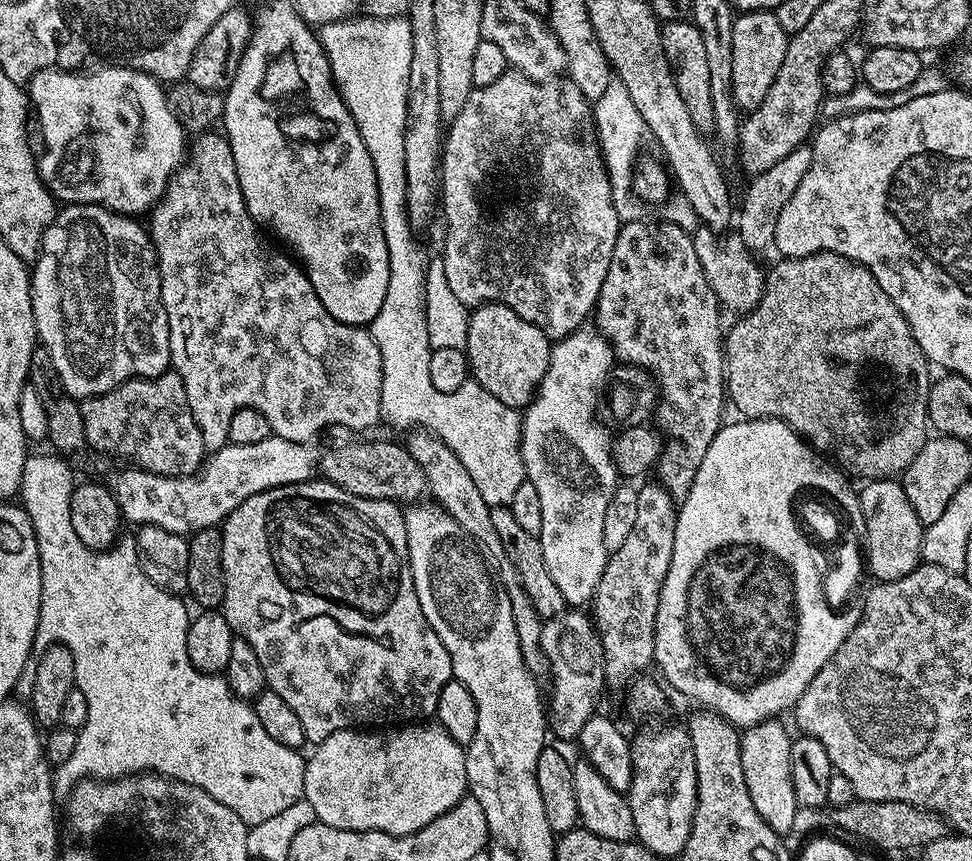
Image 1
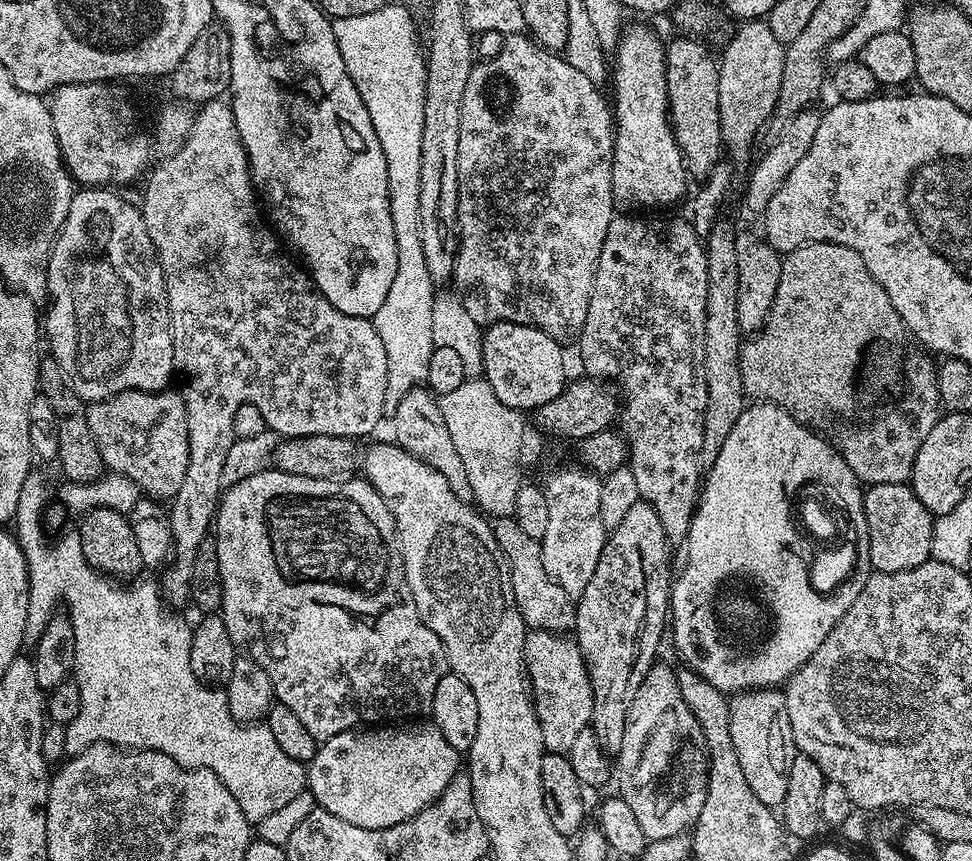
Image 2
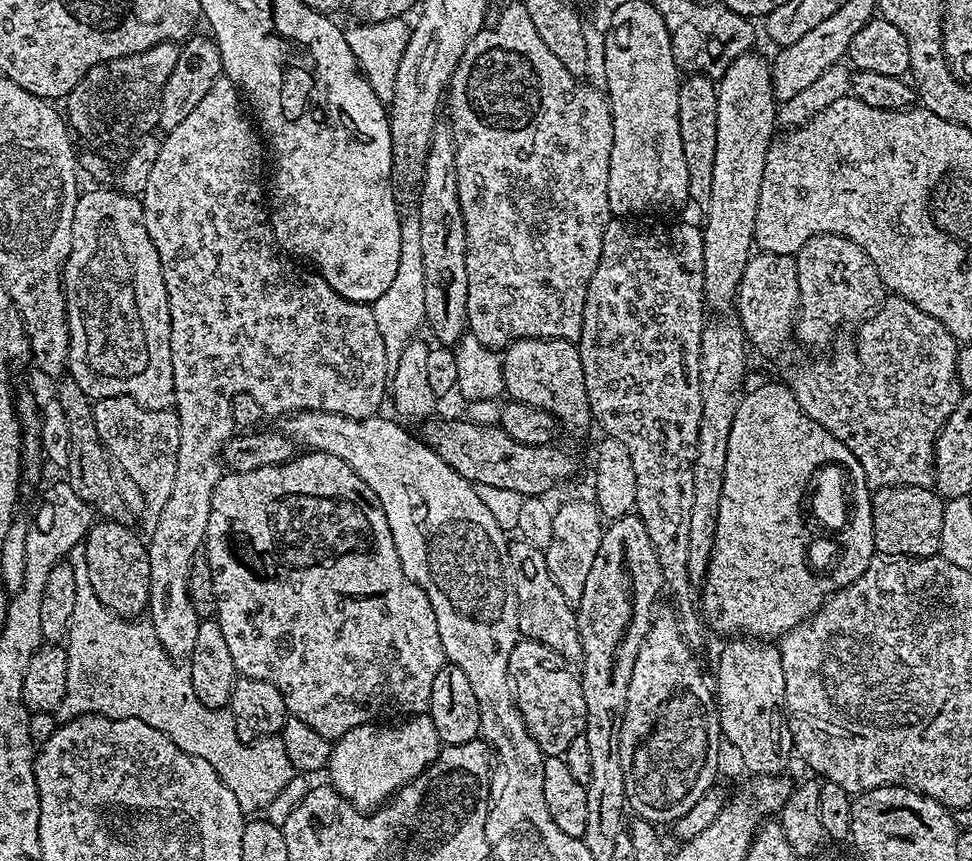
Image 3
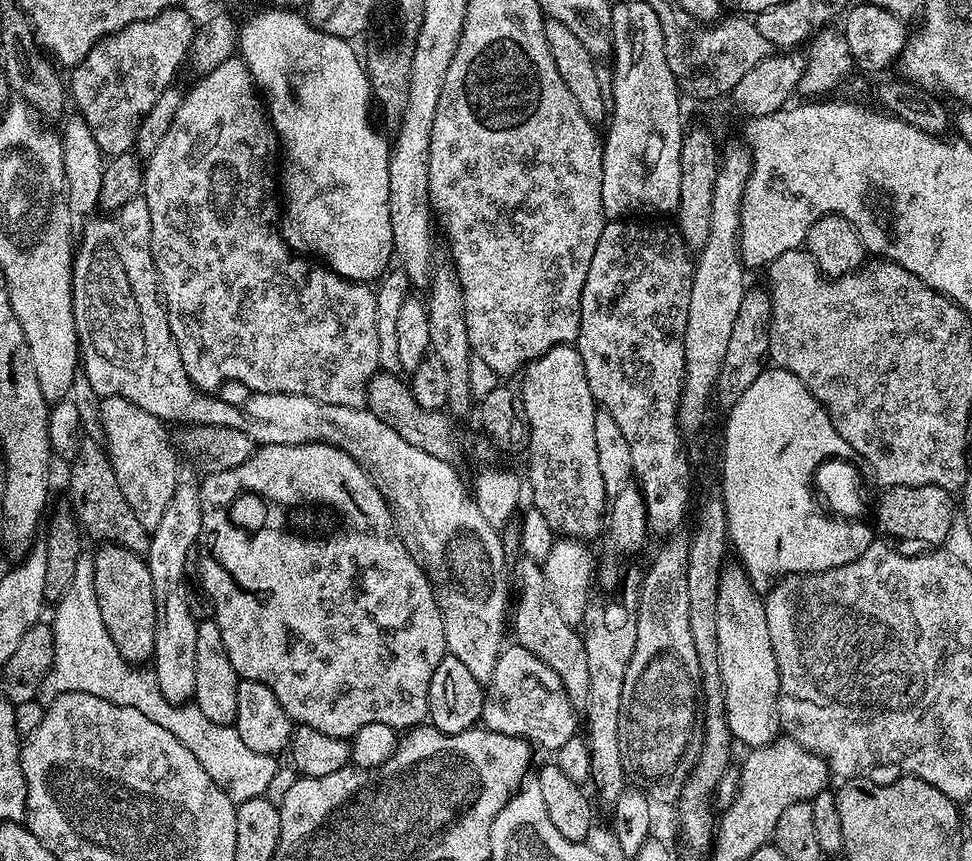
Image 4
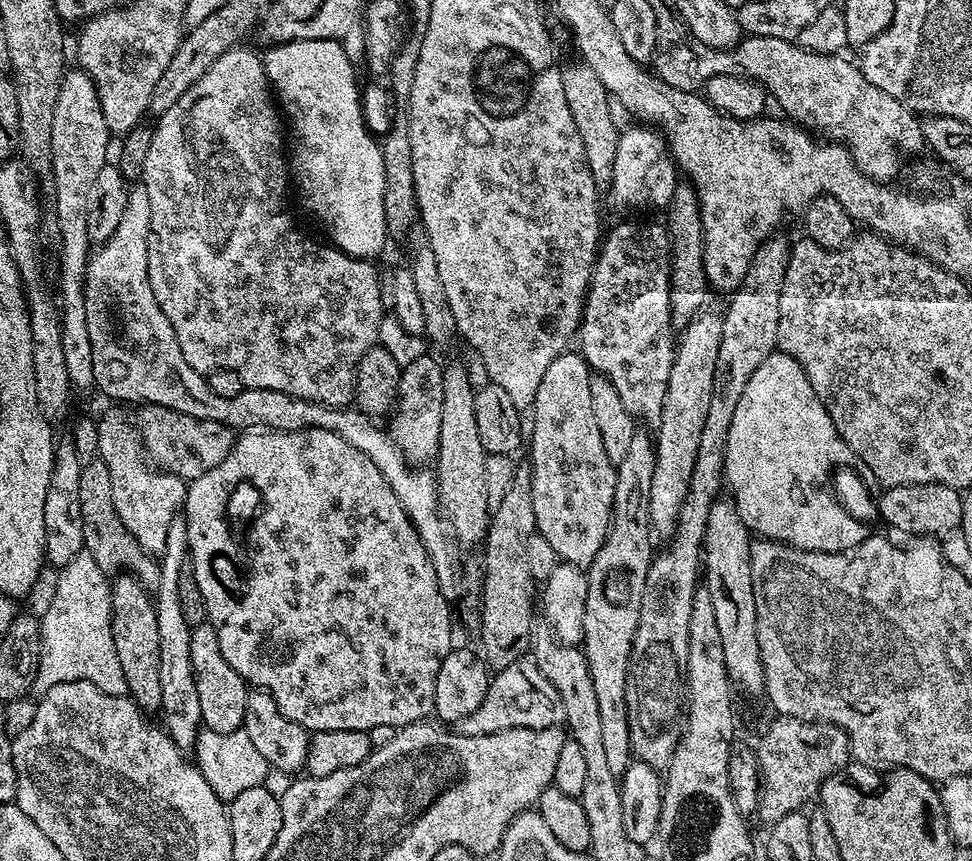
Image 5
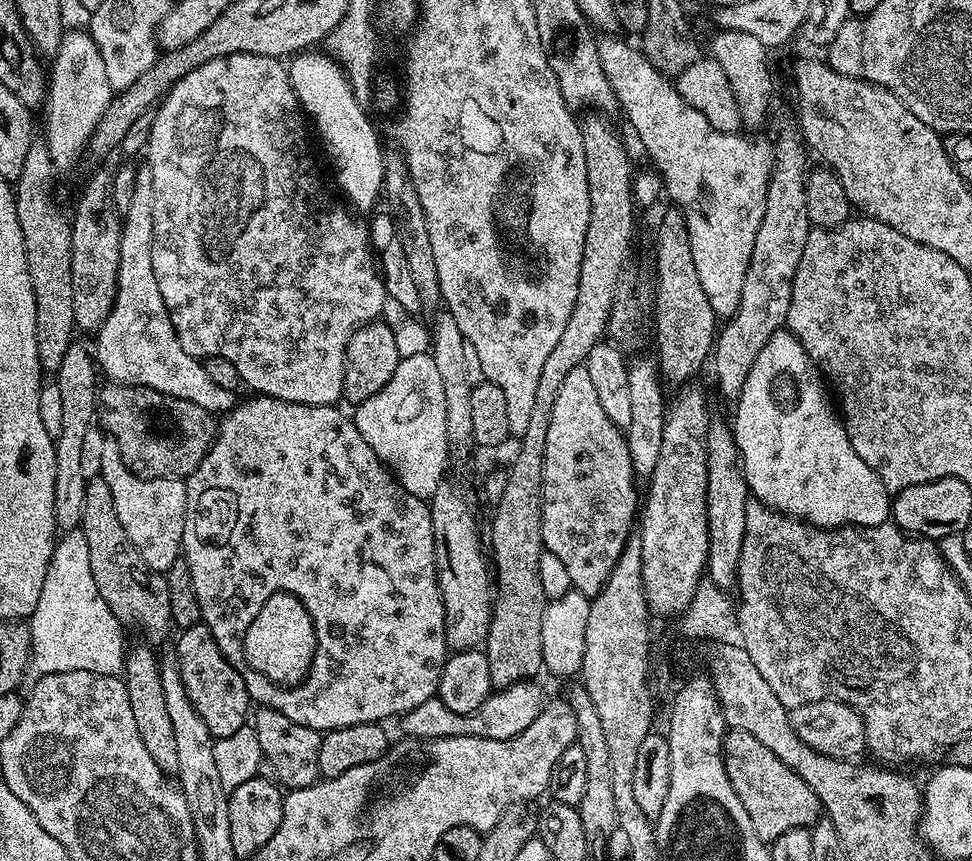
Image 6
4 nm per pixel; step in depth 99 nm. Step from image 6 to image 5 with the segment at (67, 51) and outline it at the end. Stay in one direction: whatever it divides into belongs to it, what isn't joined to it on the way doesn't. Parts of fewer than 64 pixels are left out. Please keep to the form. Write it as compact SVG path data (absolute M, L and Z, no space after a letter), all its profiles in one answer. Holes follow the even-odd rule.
M81 68L69 69L59 87L57 105L54 106L53 133L51 135L52 182L58 230L60 232L60 296L62 350L66 370L69 371L73 389L92 390L95 387L93 350L90 332L86 325L86 300L84 278L92 243L87 229L87 219L95 203L95 181L102 166L108 162L108 144L112 133L106 126L97 96L96 81Z

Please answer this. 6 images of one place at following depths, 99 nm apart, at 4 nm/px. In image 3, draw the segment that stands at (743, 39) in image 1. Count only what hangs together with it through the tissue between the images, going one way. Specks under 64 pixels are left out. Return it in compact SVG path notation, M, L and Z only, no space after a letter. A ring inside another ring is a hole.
M755 51L733 56L730 66L716 84L718 98L718 142L714 142L714 174L710 178L710 194L706 197L708 217L702 223L704 233L704 298L712 310L724 310L736 299L742 270L754 248L754 218L758 214L758 194L762 174L766 170L766 154L778 132L776 109L778 101L772 89L772 70L769 61L756 56Z

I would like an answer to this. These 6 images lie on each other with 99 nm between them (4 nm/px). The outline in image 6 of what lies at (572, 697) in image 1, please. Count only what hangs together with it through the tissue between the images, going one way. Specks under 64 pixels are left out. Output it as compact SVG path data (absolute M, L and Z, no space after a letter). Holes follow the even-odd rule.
M535 679L520 680L514 686L503 690L493 691L491 696L482 702L480 711L470 714L454 714L446 702L433 698L422 702L422 706L414 706L414 710L404 713L399 717L398 724L404 731L405 737L413 740L437 740L438 738L458 738L459 736L473 736L474 738L514 738L538 718L544 708L546 695L536 685Z

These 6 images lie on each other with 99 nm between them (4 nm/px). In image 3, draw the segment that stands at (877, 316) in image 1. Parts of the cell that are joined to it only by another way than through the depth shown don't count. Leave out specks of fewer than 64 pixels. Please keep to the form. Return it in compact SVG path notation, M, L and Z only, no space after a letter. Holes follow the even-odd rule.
M819 232L794 253L798 270L798 298L794 332L808 344L824 340L843 320L863 321L886 299L886 289L874 262L850 238Z

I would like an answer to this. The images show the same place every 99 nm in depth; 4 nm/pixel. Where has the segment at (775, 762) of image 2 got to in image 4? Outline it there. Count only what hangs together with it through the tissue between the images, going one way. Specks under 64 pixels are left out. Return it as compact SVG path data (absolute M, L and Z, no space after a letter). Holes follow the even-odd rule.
M729 563L718 582L718 670L722 674L724 713L733 741L745 744L745 749L761 748L781 735L780 679L774 646L770 646L770 629L766 626L766 610L761 593L752 585L739 563Z

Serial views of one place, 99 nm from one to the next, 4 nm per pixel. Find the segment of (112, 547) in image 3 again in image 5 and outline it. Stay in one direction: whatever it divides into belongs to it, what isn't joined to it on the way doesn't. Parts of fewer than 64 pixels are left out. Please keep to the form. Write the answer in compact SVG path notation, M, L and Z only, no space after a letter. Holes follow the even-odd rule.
M131 574L117 575L111 585L114 654L118 654L118 662L122 665L128 696L135 700L141 712L159 713L162 706L161 657L158 646L158 614L153 597L140 579Z

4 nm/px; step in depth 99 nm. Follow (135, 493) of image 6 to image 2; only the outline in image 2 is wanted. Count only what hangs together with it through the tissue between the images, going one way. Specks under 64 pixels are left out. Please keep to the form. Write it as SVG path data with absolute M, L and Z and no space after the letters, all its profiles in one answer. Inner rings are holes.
M165 390L162 392L119 392L118 395L111 396L108 400L97 400L87 405L90 434L94 434L94 442L98 446L98 454L102 454L102 462L104 463L105 469L109 472L117 472L126 478L130 478L130 482L137 484L145 497L157 502L171 502L178 494L178 489L182 487L182 478L186 478L186 462L190 454L190 446L188 445L188 419L186 418L184 398L179 391L172 391L173 390Z

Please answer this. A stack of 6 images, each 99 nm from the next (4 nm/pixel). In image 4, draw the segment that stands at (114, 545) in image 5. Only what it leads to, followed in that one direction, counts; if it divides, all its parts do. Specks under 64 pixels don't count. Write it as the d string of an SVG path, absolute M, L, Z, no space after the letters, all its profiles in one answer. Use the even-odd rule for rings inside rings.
M81 444L78 458L70 461L69 468L72 469L68 472L68 496L72 499L70 508L77 525L87 535L89 532L96 542L120 544L126 550L146 554L152 541L150 529L142 526L134 510L130 510L130 502L126 502L126 498L122 495L122 486L118 486L118 478L114 474L114 466L107 452L101 455L93 447Z

